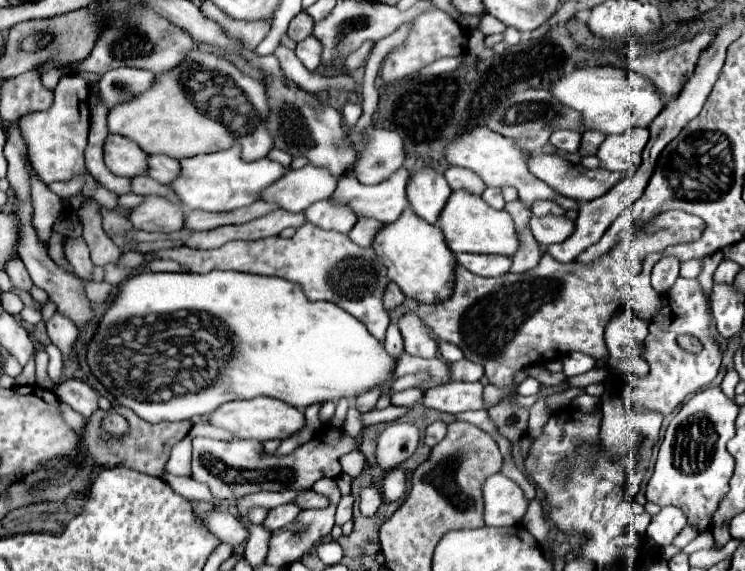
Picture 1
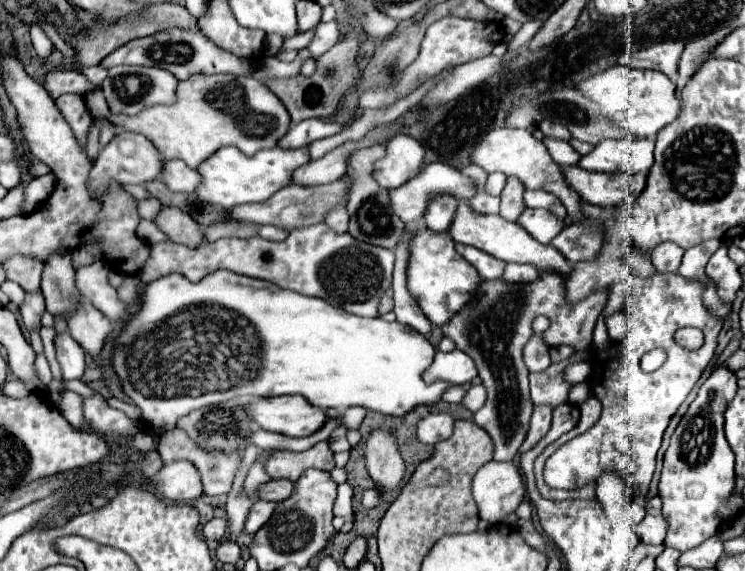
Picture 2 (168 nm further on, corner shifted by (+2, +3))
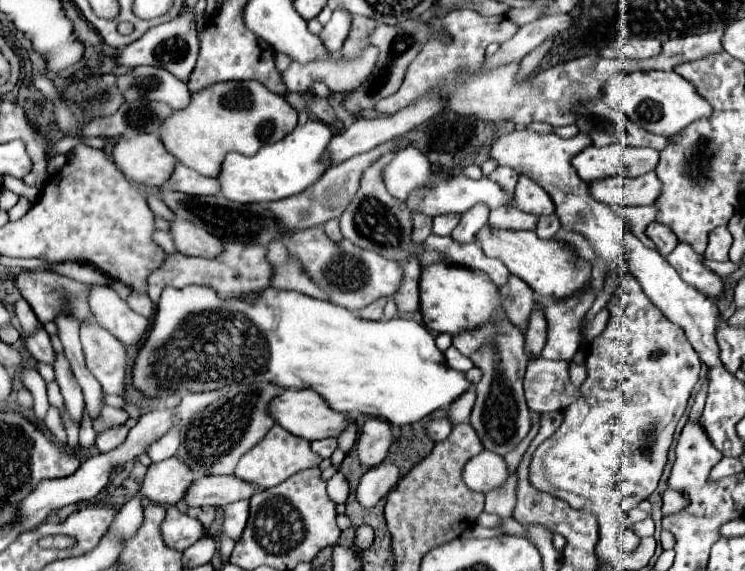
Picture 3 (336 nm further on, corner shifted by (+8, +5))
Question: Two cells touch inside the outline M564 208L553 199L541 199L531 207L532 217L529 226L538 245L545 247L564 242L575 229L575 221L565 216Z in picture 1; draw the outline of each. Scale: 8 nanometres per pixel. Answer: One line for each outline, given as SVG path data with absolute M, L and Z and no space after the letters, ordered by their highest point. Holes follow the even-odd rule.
M541 199L534 202L534 205L531 207L531 212L533 216L542 217L548 216L548 214L561 216L564 215L565 212L564 208L561 208L560 205L553 202L553 199Z
M548 214L542 217L532 215L529 226L538 245L547 247L567 240L574 233L575 221L565 215Z

